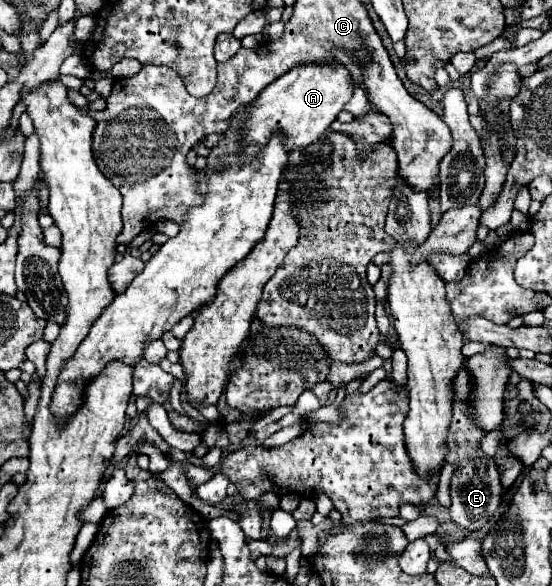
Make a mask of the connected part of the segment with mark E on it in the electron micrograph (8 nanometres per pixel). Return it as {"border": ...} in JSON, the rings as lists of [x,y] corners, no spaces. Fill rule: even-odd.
{"border":[[[461,368],[453,386],[455,386],[455,400],[453,400],[453,422],[451,422],[449,440],[447,440],[447,446],[449,446],[447,462],[457,464],[457,470],[451,478],[449,514],[451,514],[451,522],[455,522],[459,528],[467,532],[477,532],[485,528],[485,524],[501,504],[499,470],[495,466],[495,460],[479,450],[483,432],[479,432],[479,428],[475,428],[475,424],[471,424],[467,416],[467,396],[471,394],[471,388],[473,388],[469,372]]]}

